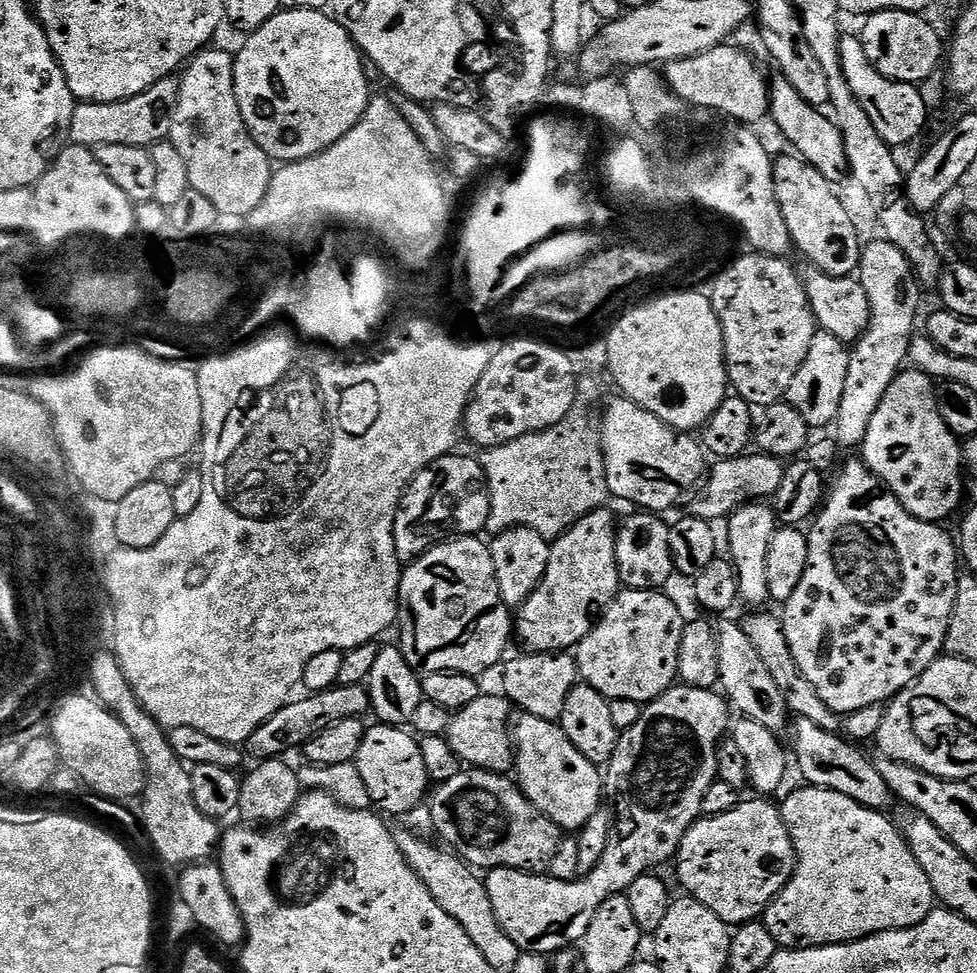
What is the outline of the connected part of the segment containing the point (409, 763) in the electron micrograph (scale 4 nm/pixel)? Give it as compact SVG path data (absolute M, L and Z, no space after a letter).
M377 723L375 727L365 731L354 763L358 774L362 774L362 782L366 782L366 790L373 805L389 817L404 816L414 811L423 800L425 803L429 795L430 781L426 762L422 762L422 750L411 731L390 724Z

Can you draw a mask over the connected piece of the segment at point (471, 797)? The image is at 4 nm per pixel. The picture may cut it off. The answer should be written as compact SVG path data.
M480 768L461 770L454 778L439 785L431 793L430 804L431 800L432 824L445 840L441 841L476 870L516 868L519 872L543 873L562 839L562 829L539 812L507 775L499 772L483 772Z

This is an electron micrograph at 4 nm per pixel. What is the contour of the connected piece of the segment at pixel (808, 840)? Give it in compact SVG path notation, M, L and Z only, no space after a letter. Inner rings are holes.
M803 787L798 789L797 792L790 793L785 798L784 804L781 803L779 805L780 816L784 819L784 825L790 834L792 845L796 851L796 869L788 885L776 895L776 899L773 900L772 905L766 909L762 917L762 923L768 927L770 934L776 939L777 945L781 949L786 949L821 948L822 946L830 946L831 944L849 944L850 942L861 940L867 936L873 936L879 932L909 928L926 919L932 913L934 907L932 884L926 878L922 866L918 866L918 862L914 858L912 851L908 849L908 843L904 841L901 829L899 827L895 828L884 817L887 815L883 811L862 806L858 802L854 802L854 798L846 798L846 794L838 794L834 790L826 790L825 788Z

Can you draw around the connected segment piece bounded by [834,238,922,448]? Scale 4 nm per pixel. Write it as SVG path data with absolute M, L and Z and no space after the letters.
M877 238L873 244L863 245L858 279L862 290L866 290L870 298L870 322L848 353L850 366L846 369L846 390L843 391L842 404L834 425L837 443L848 448L863 445L874 410L885 396L892 377L905 367L908 347L917 331L916 311L920 308L922 291L922 285L916 279L916 272L906 254L897 244L891 244L883 238Z

